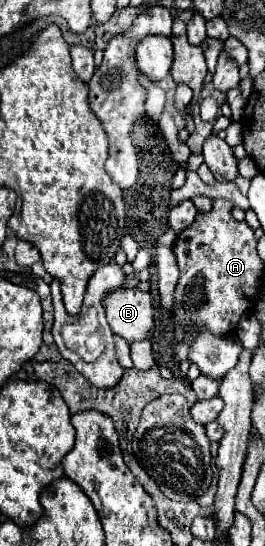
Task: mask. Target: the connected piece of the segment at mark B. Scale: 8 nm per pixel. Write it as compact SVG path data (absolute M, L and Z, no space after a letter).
M112 289L104 297L110 329L126 341L148 339L154 329L152 295L138 289Z

